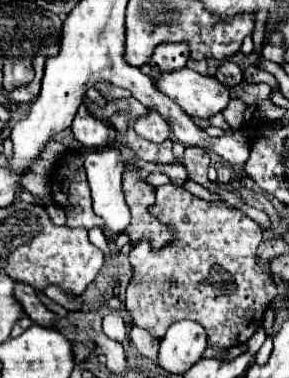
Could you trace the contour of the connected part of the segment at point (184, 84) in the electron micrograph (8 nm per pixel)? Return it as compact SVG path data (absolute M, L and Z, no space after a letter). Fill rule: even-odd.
M146 62L140 68L142 72L146 72L152 80L154 86L164 92L166 96L170 96L170 100L174 100L190 118L210 118L216 112L222 112L230 100L230 88L220 84L216 78L212 76L202 76L190 68L182 68L182 70L174 70L174 72L160 72L156 74L154 68Z

